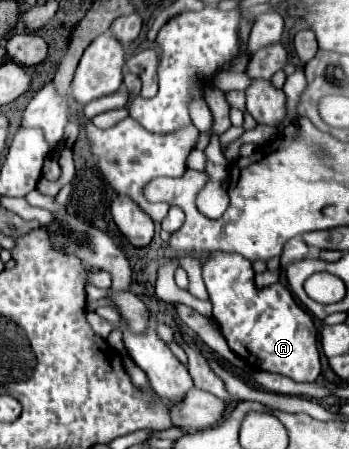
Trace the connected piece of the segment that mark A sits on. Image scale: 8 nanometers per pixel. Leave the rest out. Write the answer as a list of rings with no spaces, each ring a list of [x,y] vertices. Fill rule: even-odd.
[[[212,253],[208,261],[202,267],[202,277],[210,295],[210,303],[214,307],[214,321],[218,323],[224,339],[228,341],[228,347],[242,357],[252,369],[256,371],[270,371],[284,377],[290,377],[292,381],[316,381],[320,375],[320,353],[316,347],[316,329],[312,323],[312,317],[294,301],[292,293],[278,285],[270,285],[264,289],[258,289],[254,285],[254,271],[252,263],[244,259],[242,255],[230,255],[230,253]]]

